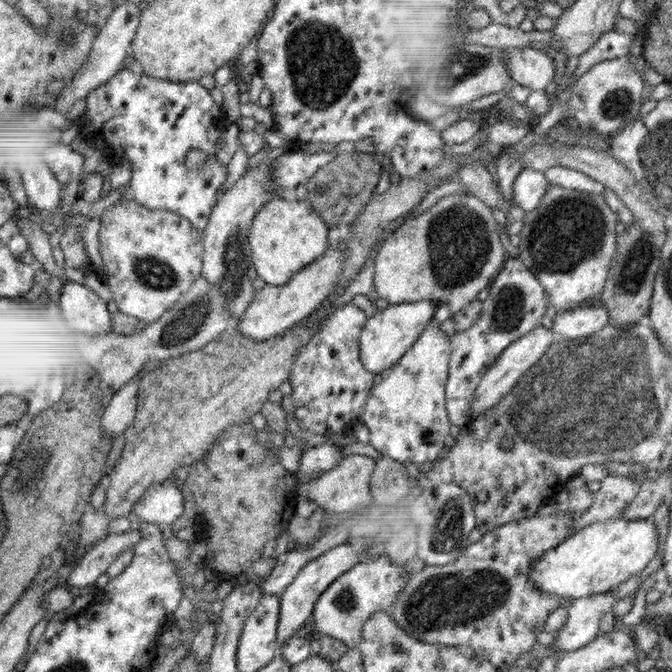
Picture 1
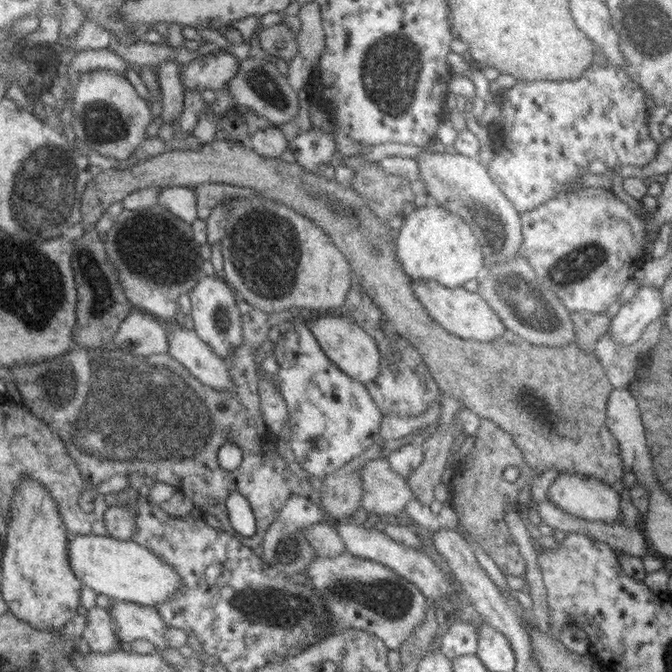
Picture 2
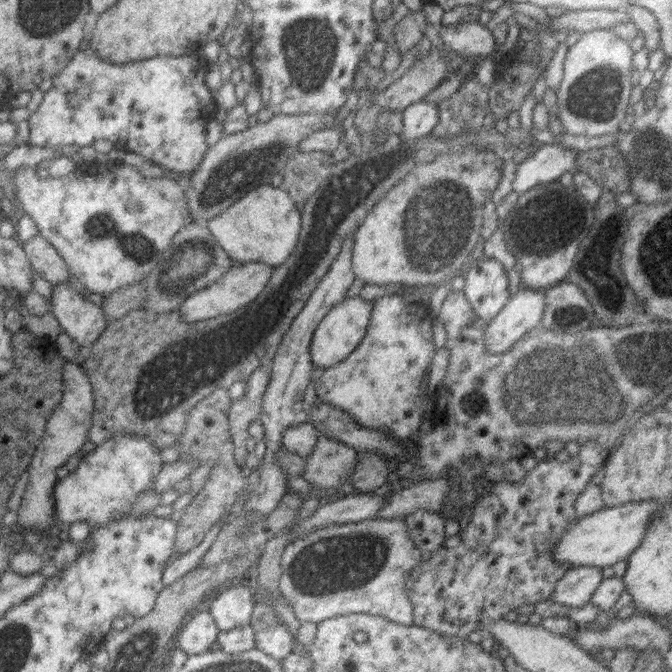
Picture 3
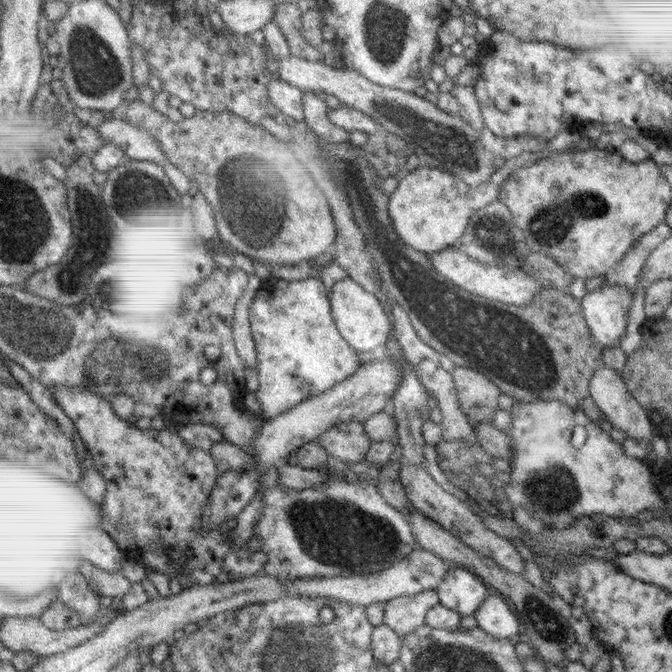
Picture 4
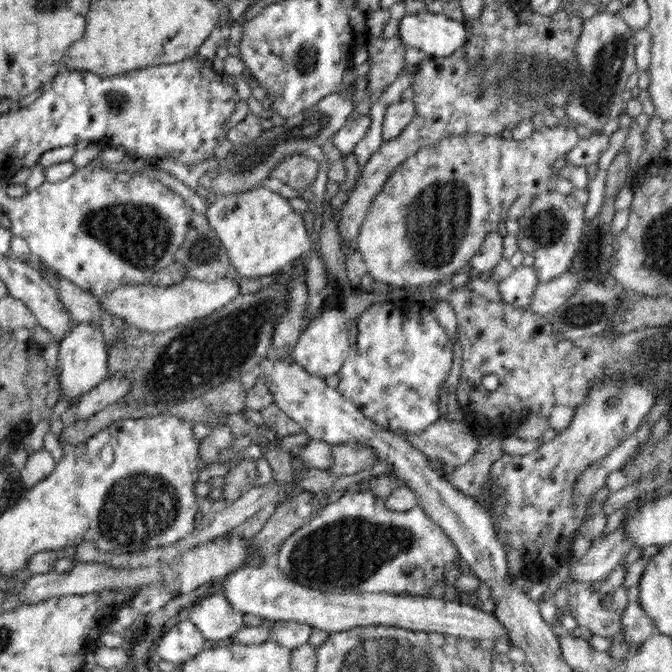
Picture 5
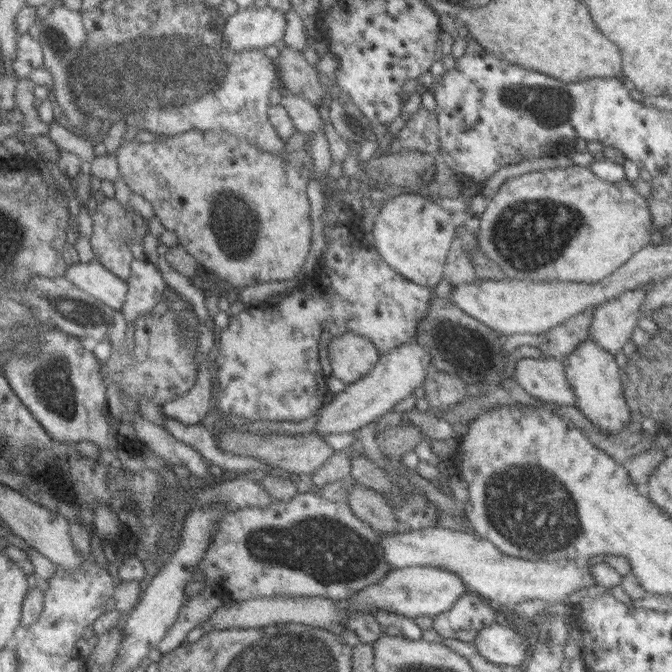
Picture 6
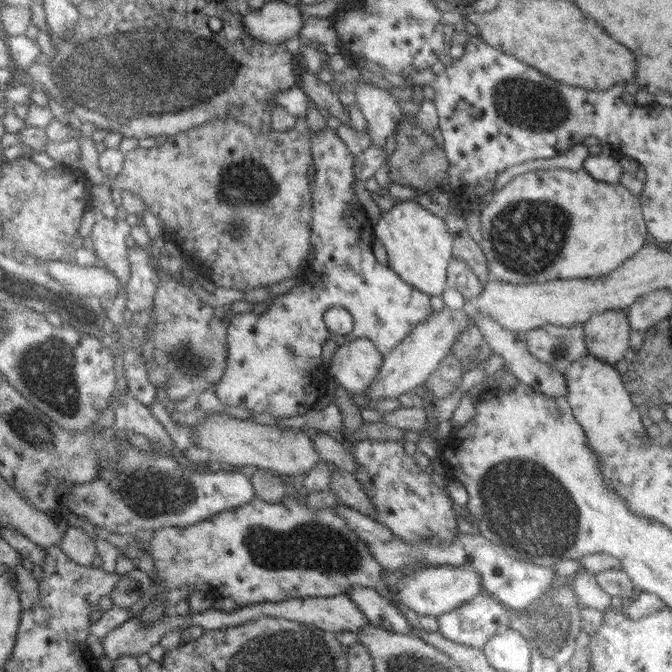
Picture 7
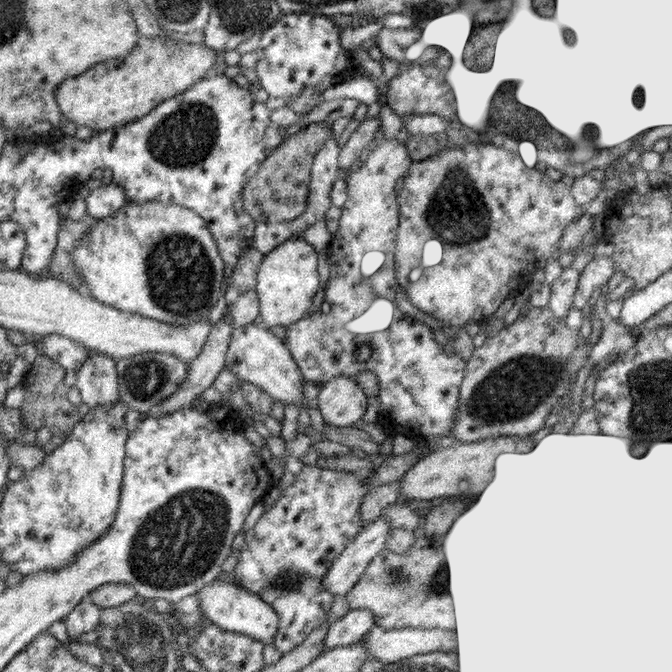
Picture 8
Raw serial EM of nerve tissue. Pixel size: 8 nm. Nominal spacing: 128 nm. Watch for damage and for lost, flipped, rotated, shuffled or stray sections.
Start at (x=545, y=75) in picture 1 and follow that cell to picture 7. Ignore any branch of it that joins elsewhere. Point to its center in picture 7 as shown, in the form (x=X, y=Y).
(x=274, y=22)

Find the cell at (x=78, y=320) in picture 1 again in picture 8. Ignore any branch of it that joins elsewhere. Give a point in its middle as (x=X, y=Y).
(x=46, y=518)

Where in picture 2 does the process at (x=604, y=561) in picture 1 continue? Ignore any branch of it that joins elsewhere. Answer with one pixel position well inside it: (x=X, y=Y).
(x=124, y=572)

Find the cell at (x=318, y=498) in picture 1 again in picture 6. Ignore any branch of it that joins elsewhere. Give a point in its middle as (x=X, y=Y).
(x=303, y=455)

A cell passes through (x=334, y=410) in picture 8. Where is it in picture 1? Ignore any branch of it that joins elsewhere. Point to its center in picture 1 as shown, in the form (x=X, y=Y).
(x=387, y=337)

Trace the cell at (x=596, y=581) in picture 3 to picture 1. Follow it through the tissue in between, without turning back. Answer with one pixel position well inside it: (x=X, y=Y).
(x=581, y=626)

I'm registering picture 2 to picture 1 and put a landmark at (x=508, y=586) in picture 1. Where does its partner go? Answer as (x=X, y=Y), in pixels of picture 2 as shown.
(x=235, y=598)

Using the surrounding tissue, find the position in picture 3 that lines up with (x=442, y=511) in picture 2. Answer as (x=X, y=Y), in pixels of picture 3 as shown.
(x=259, y=487)

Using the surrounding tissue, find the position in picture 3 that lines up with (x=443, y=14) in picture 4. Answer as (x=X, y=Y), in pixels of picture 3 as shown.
(x=249, y=35)

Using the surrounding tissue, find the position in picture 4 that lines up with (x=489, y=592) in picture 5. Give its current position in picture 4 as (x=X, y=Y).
(x=197, y=568)

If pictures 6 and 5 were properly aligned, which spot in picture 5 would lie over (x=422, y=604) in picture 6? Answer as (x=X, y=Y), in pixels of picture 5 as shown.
(x=249, y=604)

